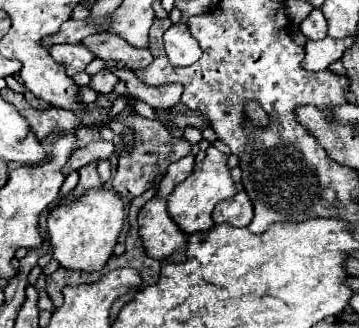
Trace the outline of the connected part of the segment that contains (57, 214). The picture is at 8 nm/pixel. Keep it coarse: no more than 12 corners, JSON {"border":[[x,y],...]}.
{"border":[[105,188],[47,218],[65,270],[105,266],[123,200]]}

